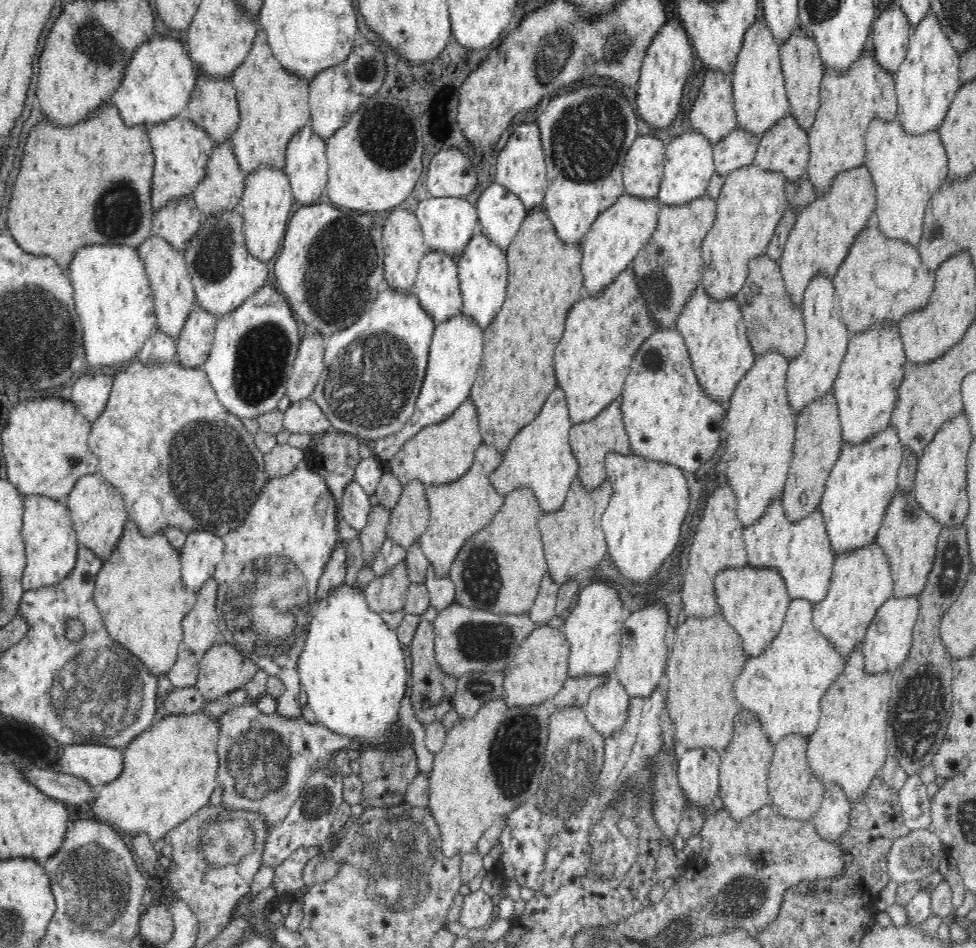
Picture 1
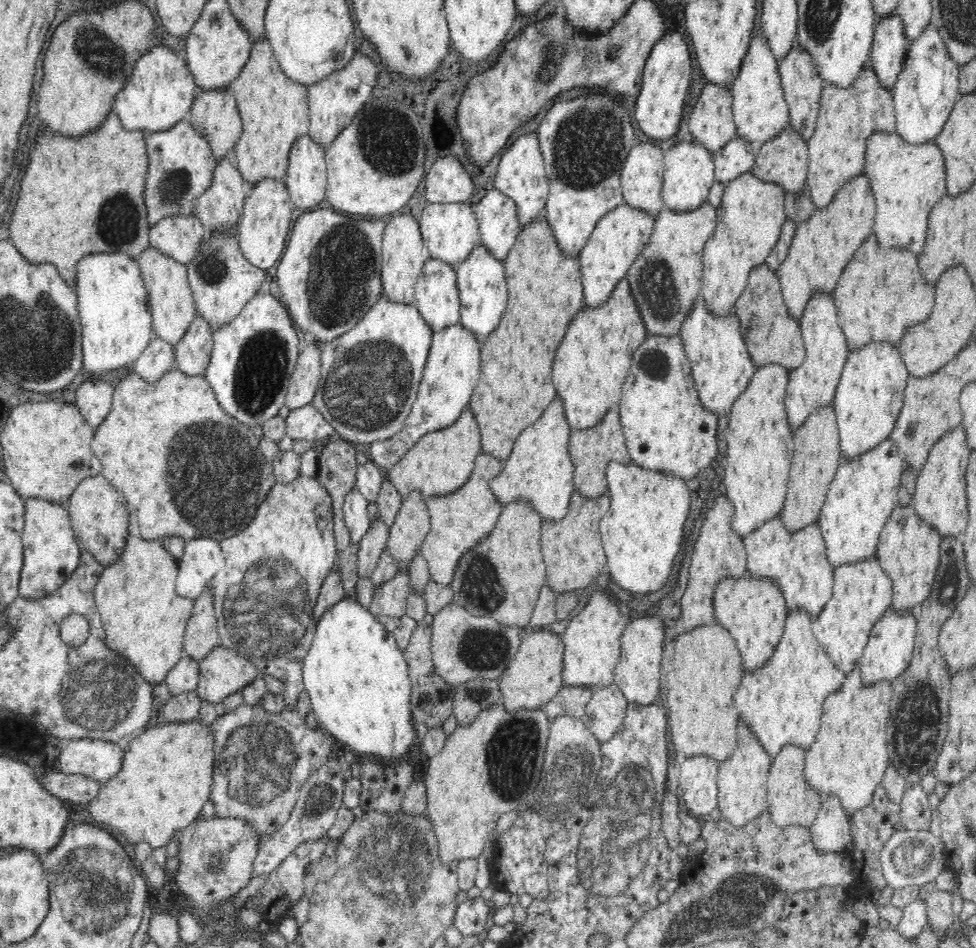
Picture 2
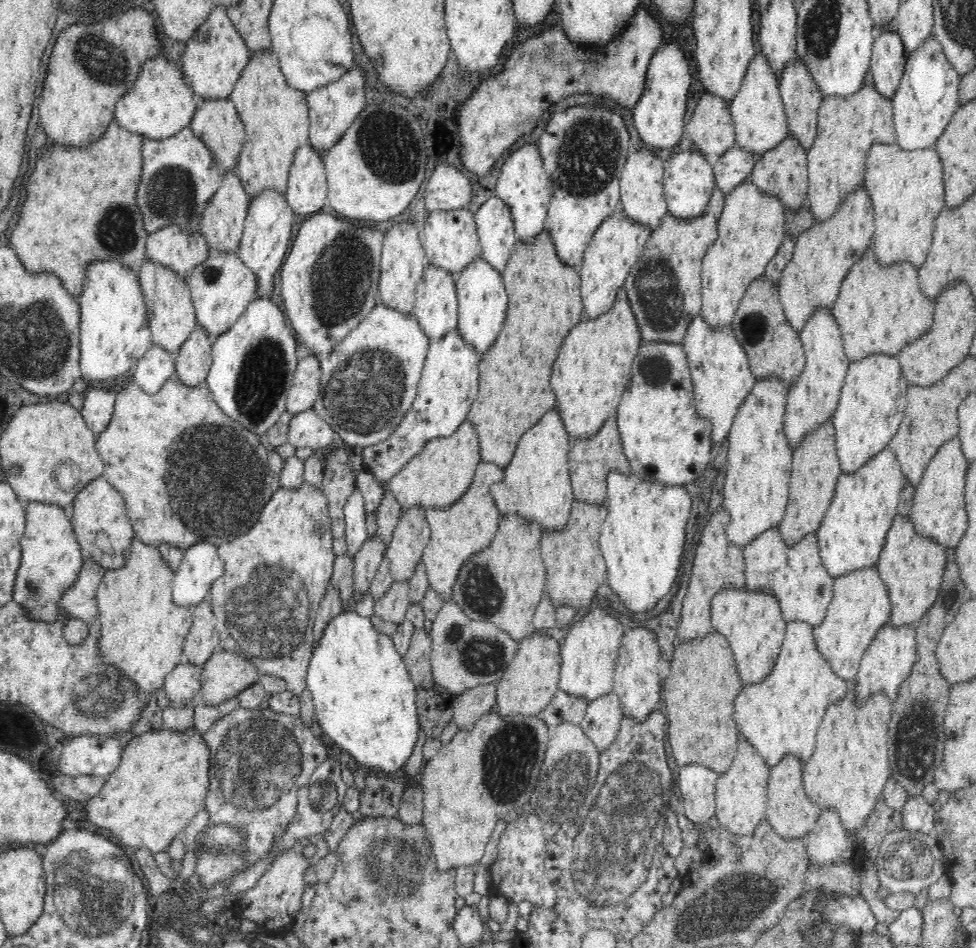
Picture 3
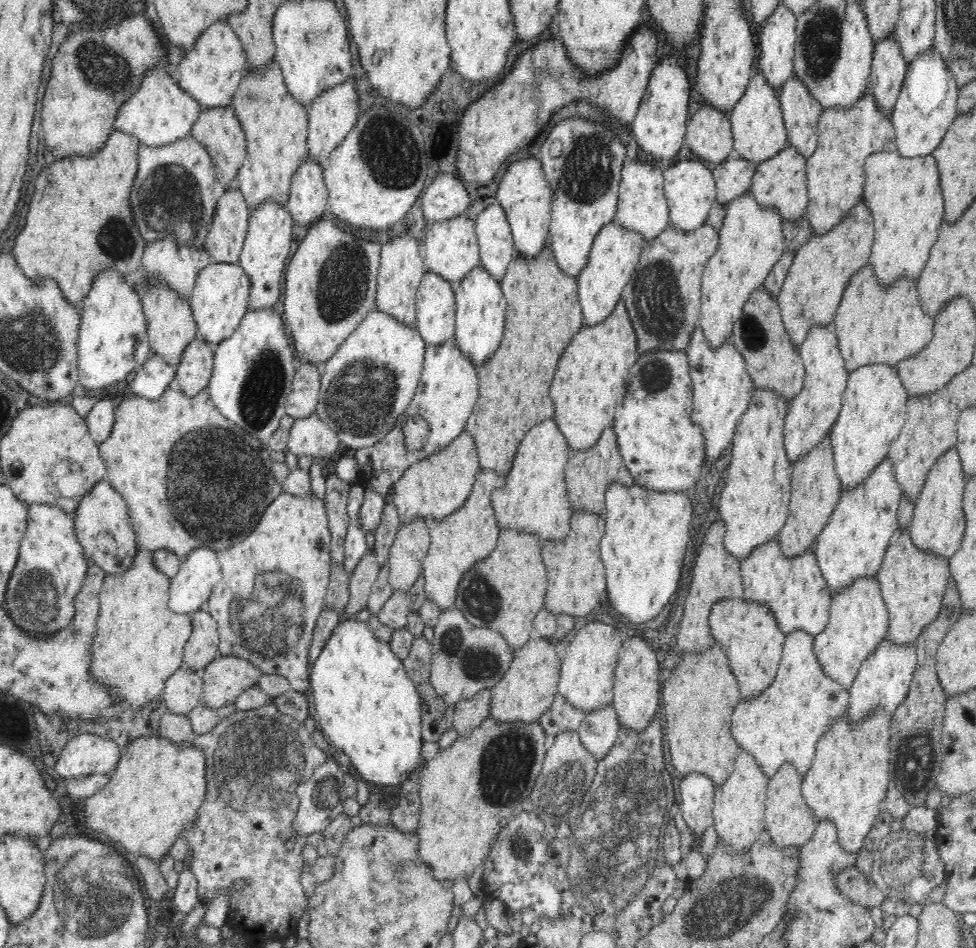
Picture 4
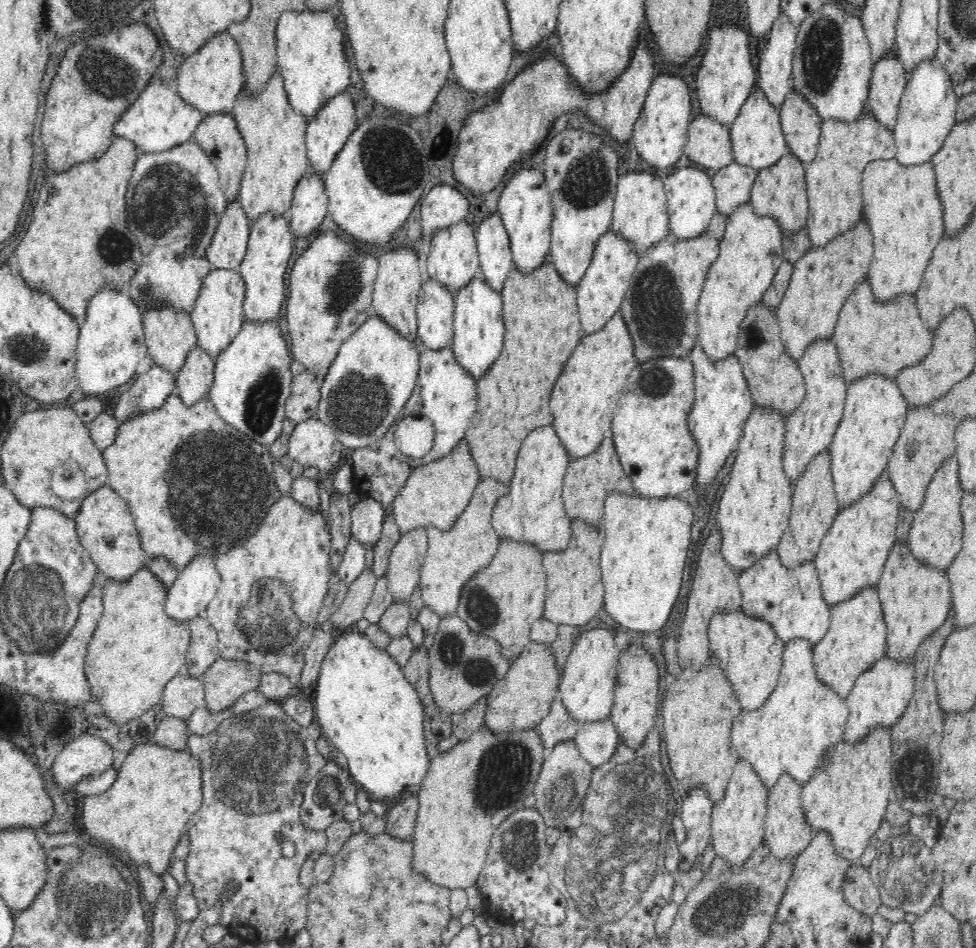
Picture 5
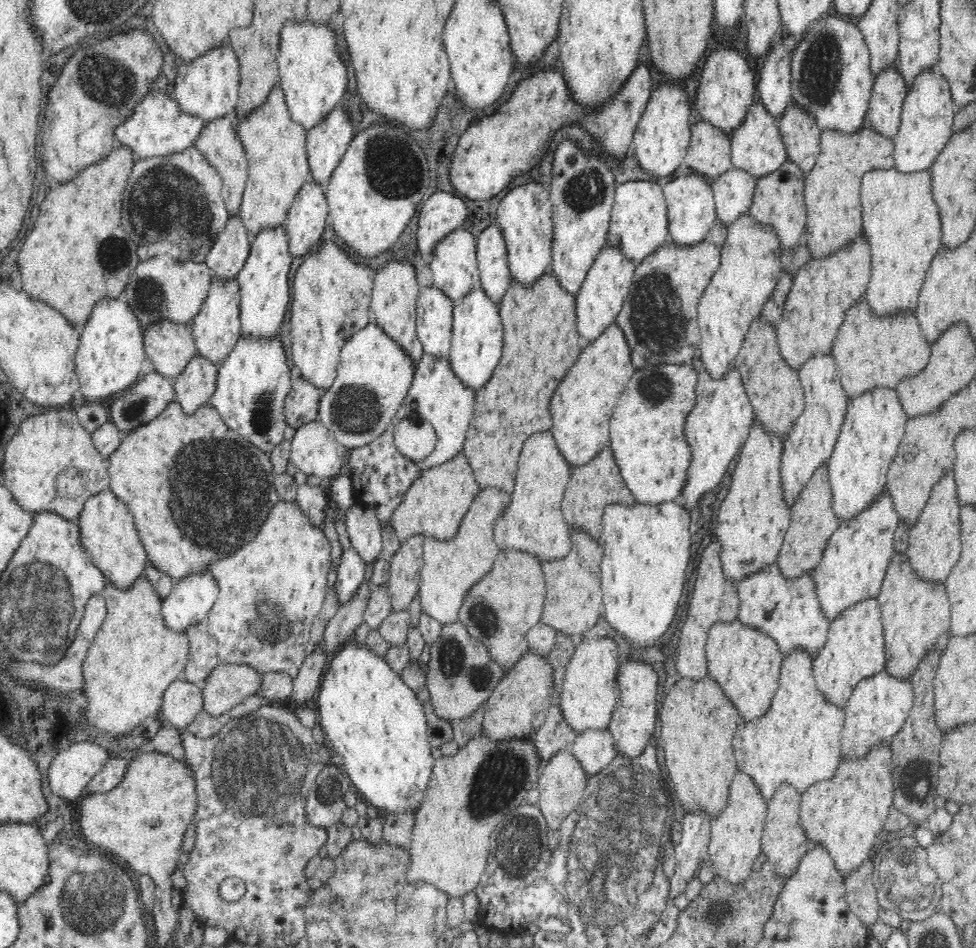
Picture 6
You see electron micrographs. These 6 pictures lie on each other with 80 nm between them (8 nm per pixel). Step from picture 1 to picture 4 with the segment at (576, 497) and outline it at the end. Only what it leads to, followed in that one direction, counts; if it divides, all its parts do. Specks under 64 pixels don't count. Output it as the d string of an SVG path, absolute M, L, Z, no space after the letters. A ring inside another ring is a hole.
M580 508L572 516L572 530L569 530L564 540L560 542L542 542L542 558L544 566L547 568L548 586L545 596L545 607L556 617L560 614L568 614L576 618L588 616L598 603L600 595L606 591L605 566L603 565L600 554L600 541L605 531L604 514L594 514L585 508Z

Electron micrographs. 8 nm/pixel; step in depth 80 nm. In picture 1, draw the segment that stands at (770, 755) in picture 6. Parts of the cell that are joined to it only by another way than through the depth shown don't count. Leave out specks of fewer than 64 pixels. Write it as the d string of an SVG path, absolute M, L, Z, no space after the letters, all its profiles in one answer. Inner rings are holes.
M792 600L782 632L766 647L764 656L746 660L734 694L742 708L752 710L760 718L764 734L772 744L786 734L801 735L808 740L818 726L822 694L845 666L834 646L812 624L812 604L808 600Z

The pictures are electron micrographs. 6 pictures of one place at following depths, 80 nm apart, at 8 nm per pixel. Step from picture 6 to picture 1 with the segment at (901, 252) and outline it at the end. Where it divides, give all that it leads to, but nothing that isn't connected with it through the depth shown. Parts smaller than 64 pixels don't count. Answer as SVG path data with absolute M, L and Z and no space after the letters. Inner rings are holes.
M872 120L865 134L866 168L876 186L876 216L884 236L902 240L918 248L922 241L923 225L929 200L948 172L948 157L939 131L924 132L924 136L908 136L899 121Z

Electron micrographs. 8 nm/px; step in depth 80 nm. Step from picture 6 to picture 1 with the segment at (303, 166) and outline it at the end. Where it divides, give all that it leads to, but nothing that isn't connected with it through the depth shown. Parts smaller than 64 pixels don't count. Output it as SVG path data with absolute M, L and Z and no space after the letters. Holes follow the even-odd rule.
M262 28L257 30L252 48L246 60L234 70L232 80L239 106L239 123L230 138L239 167L246 175L252 174L260 164L283 170L288 142L310 122L310 81L286 72L273 55L267 33Z

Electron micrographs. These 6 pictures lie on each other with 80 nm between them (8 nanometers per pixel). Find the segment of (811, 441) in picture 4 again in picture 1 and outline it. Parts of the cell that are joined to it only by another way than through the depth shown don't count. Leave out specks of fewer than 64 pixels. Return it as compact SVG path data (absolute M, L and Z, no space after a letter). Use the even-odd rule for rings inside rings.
M819 275L813 278L804 292L802 309L806 329L805 348L802 355L789 361L787 370L787 395L796 416L812 400L824 396L830 388L833 388L850 338L846 325L843 321L840 322L840 310L836 304L834 284L830 277Z

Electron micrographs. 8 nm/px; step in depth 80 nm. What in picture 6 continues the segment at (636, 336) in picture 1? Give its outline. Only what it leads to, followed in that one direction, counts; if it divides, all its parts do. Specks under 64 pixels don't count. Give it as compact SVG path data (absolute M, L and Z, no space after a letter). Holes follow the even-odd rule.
M614 322L602 332L594 344L586 344L576 366L564 378L560 388L554 392L552 412L552 434L556 446L571 468L590 462L606 444L609 444L609 422L619 396L637 368L633 365L630 347L621 328Z

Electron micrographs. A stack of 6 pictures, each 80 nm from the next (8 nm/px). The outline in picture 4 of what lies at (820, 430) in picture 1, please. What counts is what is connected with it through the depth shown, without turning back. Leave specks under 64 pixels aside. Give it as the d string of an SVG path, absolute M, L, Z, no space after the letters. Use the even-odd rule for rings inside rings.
M830 435L826 436L824 444L818 444L791 469L791 498L788 518L784 528L777 535L784 556L794 558L810 548L814 549L817 536L824 530L830 514L834 512L841 494L841 485L835 471Z

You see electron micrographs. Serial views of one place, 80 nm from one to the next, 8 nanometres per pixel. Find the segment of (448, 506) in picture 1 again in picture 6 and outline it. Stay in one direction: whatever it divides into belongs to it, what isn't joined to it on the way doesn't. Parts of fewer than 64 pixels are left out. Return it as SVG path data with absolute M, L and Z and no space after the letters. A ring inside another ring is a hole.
M498 488L482 489L476 494L468 512L464 514L454 538L436 540L431 536L425 537L418 594L422 613L425 612L434 620L439 620L442 625L459 620L458 612L468 590L480 582L496 562L498 545L494 540L494 520L510 504L510 498L510 493Z

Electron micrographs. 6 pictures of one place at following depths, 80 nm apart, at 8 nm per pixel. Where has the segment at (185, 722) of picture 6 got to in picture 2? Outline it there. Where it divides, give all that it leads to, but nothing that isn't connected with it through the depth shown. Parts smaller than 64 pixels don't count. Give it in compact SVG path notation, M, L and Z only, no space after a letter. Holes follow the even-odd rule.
M184 654L168 672L165 682L172 697L196 692L199 684L199 661Z

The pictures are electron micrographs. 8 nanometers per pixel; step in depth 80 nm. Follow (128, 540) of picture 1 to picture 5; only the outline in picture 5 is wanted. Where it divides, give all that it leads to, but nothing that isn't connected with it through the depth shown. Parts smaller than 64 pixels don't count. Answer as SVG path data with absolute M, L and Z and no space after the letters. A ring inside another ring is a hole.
M145 565L124 582L103 578L101 589L103 612L88 645L85 673L92 697L104 709L108 721L125 726L161 703L168 681L184 672L191 634L188 623L177 622L165 613L167 587Z

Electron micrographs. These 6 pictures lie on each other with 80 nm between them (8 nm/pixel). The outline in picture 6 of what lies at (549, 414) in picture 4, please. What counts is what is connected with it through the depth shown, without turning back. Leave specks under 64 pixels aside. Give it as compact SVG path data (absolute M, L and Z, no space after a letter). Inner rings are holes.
M546 271L530 289L512 279L498 307L504 330L504 352L492 380L476 392L476 410L462 451L480 490L494 486L512 494L522 444L534 432L552 428L548 412L550 398L578 360L578 344L582 340L576 330L574 296L560 287L551 272Z

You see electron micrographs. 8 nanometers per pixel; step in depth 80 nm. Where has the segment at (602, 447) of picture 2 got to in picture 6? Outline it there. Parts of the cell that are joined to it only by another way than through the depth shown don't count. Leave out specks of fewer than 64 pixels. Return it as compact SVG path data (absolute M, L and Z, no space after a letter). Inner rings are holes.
M606 444L590 462L571 468L570 481L563 496L561 511L564 512L566 524L570 524L572 528L580 528L595 540L602 541L601 518L604 508L614 502L632 506L636 500L624 483L611 446Z

